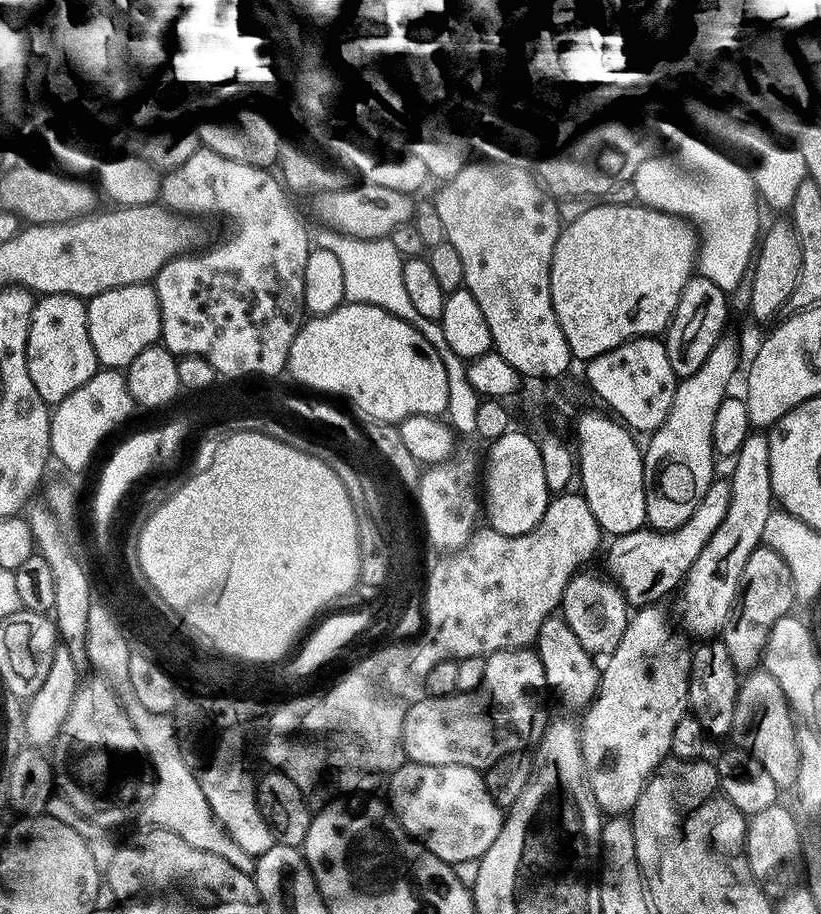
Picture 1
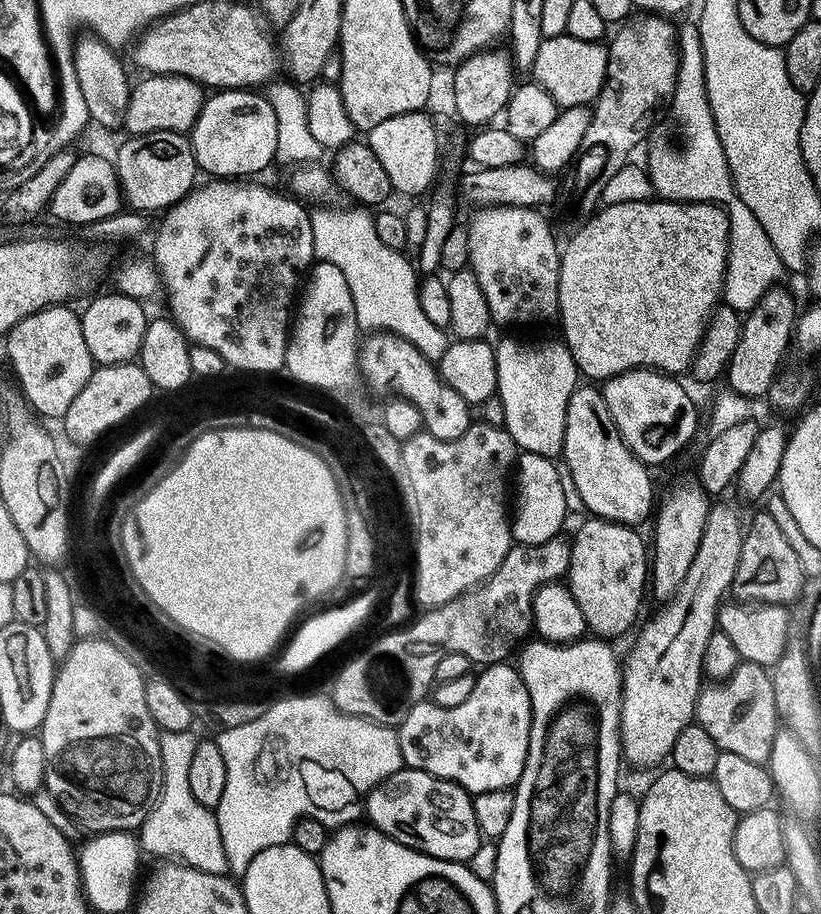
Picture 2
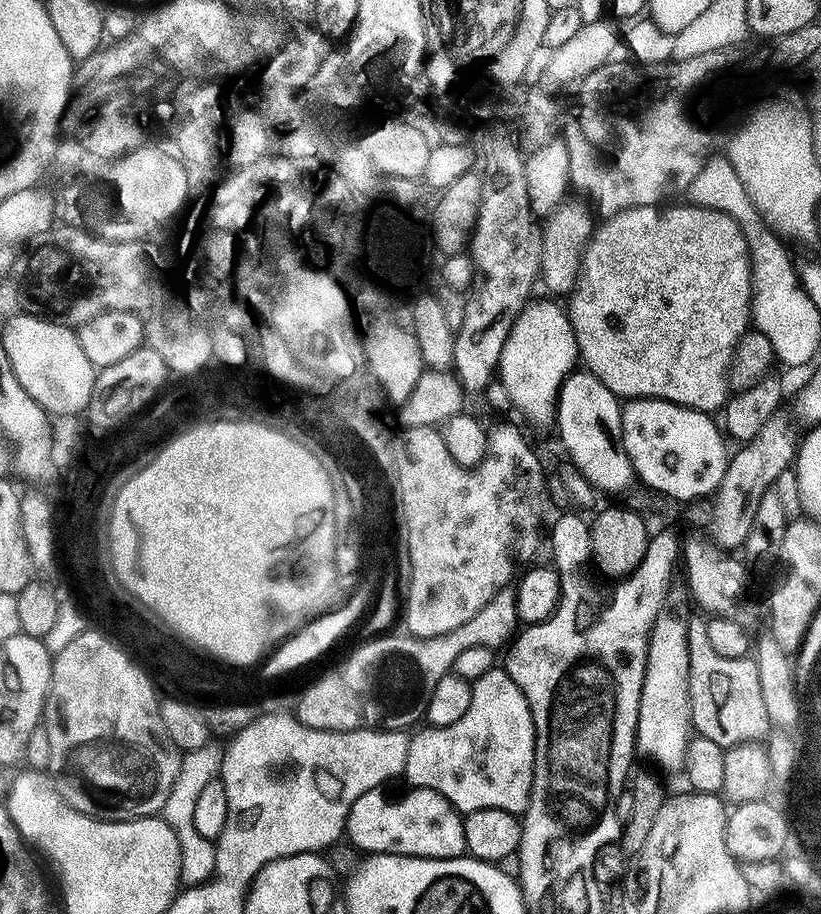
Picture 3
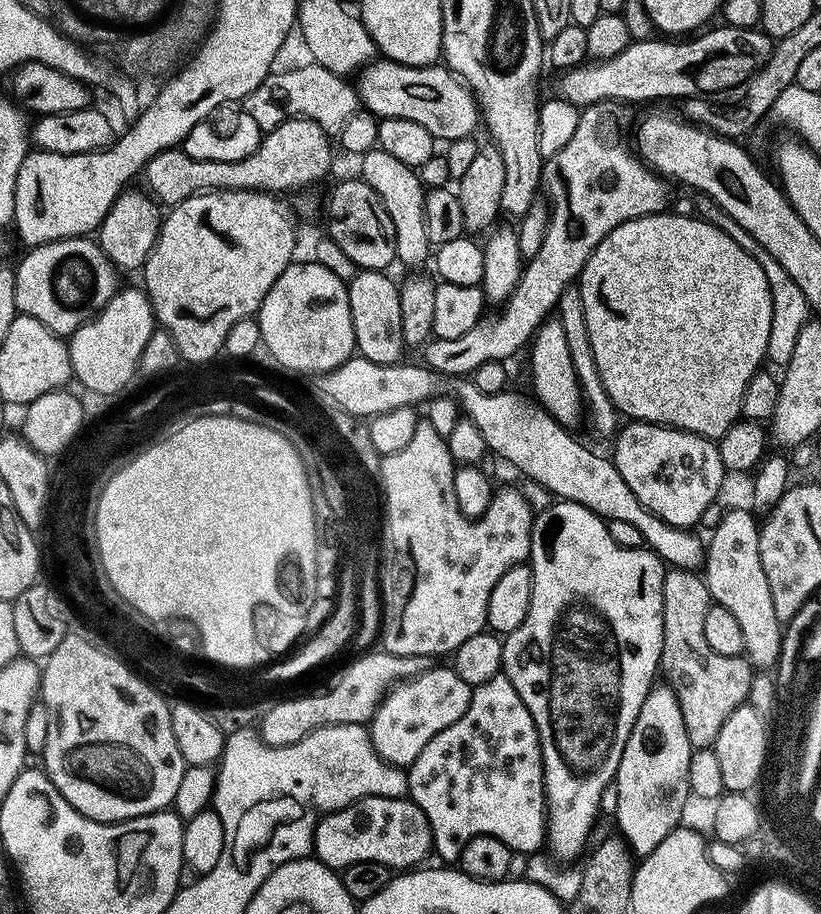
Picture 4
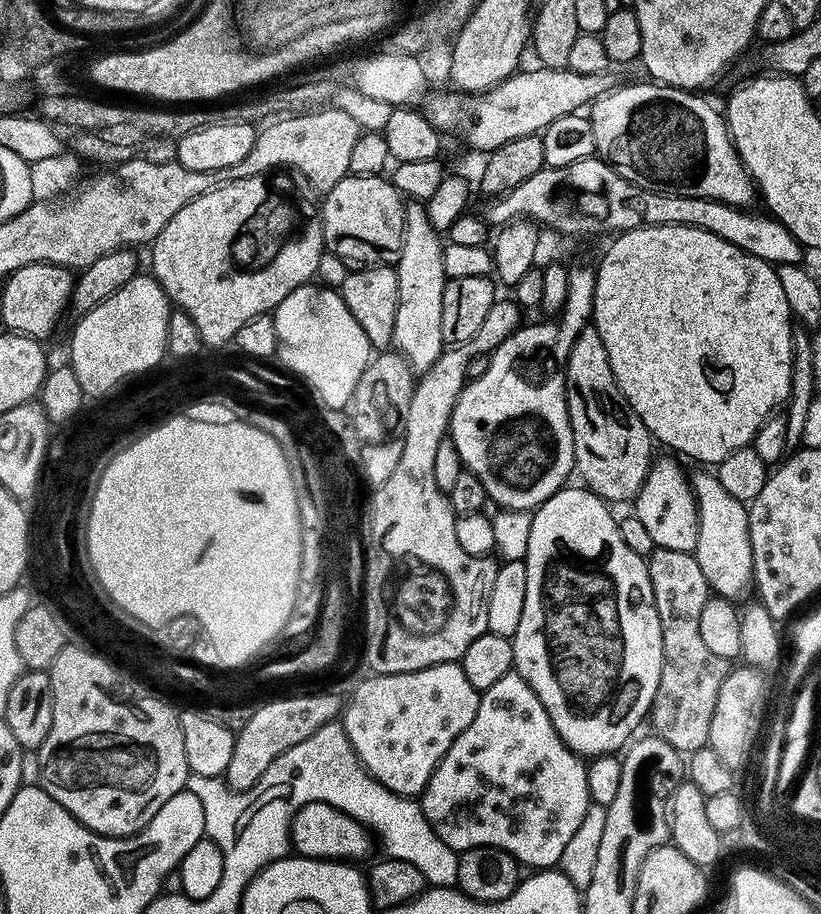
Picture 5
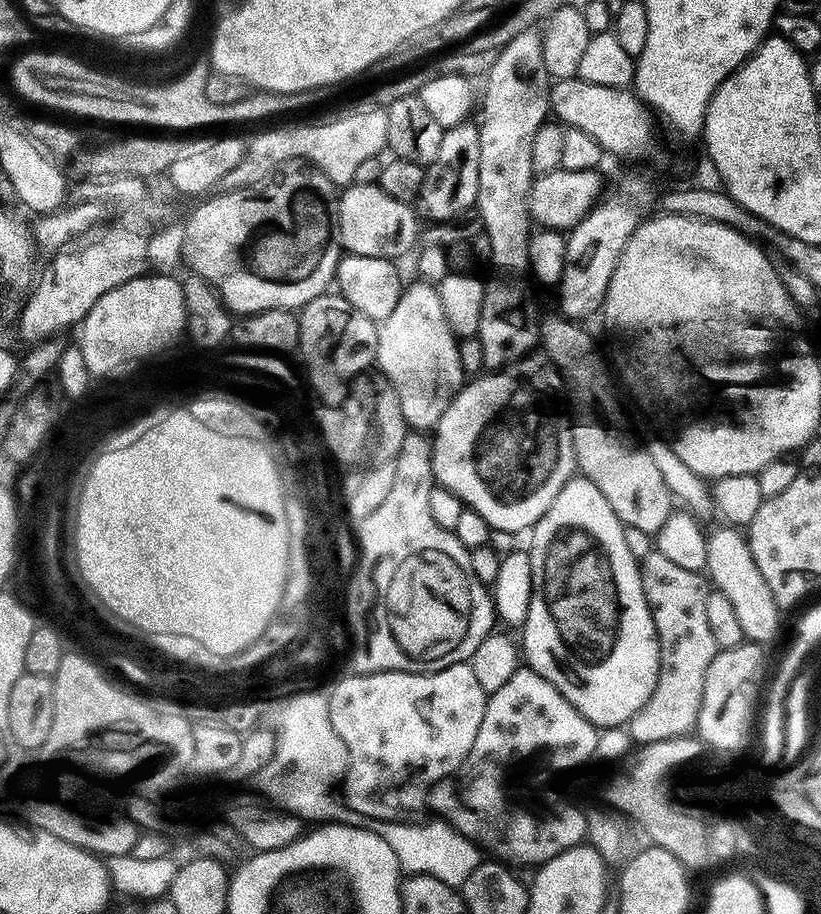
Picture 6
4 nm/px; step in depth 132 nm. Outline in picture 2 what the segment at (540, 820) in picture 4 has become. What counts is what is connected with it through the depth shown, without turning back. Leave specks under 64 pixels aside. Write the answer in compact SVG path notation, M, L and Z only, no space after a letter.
M487 665L462 706L438 706L431 699L414 706L398 726L404 764L454 782L470 794L515 789L526 766L532 707L519 667L510 665Z

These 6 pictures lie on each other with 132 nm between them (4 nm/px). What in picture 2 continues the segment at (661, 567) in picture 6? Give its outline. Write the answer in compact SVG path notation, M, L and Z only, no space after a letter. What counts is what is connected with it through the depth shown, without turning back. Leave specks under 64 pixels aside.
M742 662L734 674L723 682L716 682L713 688L705 687L696 703L695 723L700 724L721 752L739 754L750 758L750 762L764 764L771 754L771 746L778 729L775 710L774 686L769 669L761 664Z

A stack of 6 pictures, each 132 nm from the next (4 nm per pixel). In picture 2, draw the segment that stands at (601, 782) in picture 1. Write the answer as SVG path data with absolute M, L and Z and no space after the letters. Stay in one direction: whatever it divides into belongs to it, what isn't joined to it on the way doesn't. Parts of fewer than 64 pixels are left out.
M713 503L709 507L702 542L698 542L698 554L694 554L694 562L690 562L690 570L686 570L682 586L678 586L672 599L660 606L644 625L639 625L640 633L638 628L635 633L636 641L633 642L628 657L623 657L620 682L620 751L623 759L627 763L629 760L636 768L652 768L663 760L665 763L672 755L678 734L682 734L682 730L693 723L696 703L706 680L702 654L706 654L706 642L710 642L710 634L718 630L718 617L725 599L723 596L729 595L734 582L745 531L742 520L740 524L739 514L730 505Z

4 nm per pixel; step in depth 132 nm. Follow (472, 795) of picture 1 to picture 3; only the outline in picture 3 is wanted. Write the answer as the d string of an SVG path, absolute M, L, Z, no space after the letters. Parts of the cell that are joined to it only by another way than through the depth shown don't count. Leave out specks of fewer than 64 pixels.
M383 787L371 788L352 803L346 821L346 840L352 848L364 854L421 856L427 860L465 855L466 834L461 813L442 794L414 787L409 787L405 796L400 792L387 796L384 791Z

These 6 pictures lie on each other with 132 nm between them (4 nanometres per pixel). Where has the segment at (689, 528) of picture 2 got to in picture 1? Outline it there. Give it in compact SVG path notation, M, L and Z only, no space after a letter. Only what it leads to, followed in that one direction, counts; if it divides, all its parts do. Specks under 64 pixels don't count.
M735 335L721 336L710 358L694 370L694 374L683 377L677 383L674 402L666 414L666 422L647 437L647 446L643 449L645 518L647 527L657 532L673 532L698 510L706 490L710 490L714 479L712 473L711 430L714 418L719 416L719 407L727 397L730 378L739 362L740 341Z

